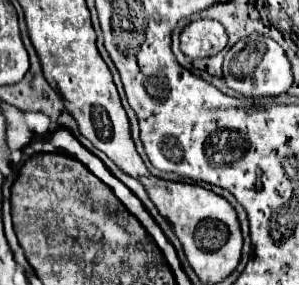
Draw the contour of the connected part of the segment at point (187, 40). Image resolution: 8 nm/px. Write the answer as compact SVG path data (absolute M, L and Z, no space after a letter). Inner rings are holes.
M193 21L181 33L181 51L191 59L217 55L227 45L227 33L219 21Z

